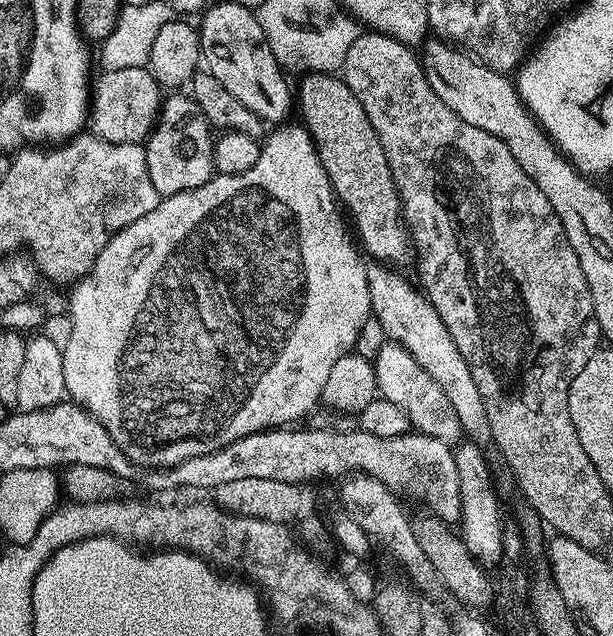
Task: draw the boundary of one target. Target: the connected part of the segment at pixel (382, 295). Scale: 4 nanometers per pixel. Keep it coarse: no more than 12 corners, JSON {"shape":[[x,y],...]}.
{"shape":[[367,267],[370,310],[442,384],[465,437],[493,441],[484,398],[425,293]]}

